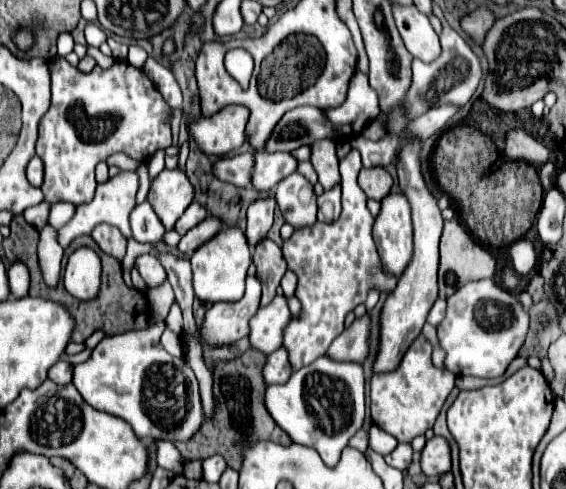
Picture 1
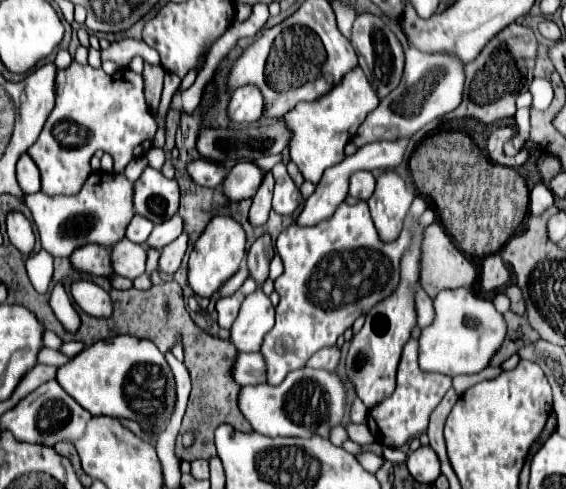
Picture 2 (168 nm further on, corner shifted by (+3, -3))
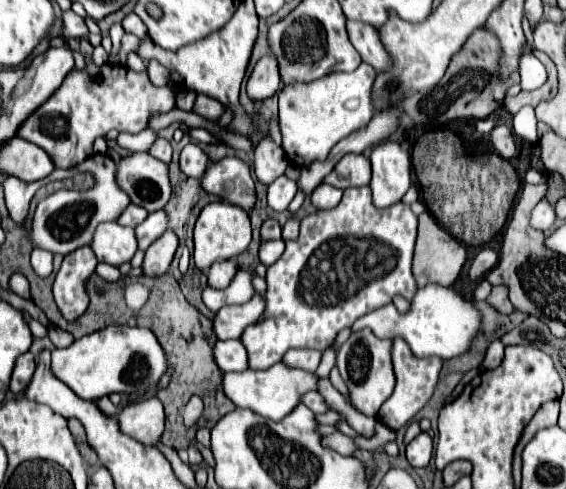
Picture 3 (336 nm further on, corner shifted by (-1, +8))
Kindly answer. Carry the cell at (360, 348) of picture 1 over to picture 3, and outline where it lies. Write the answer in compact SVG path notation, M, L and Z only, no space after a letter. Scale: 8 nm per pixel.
M291 349L283 355L283 365L293 369L307 369L311 373L315 373L319 361L321 361L321 351L315 349Z

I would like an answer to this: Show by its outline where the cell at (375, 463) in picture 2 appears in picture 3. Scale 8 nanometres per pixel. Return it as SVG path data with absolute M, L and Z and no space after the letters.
M331 433L331 435L323 435L321 437L321 445L327 449L337 451L339 455L351 455L353 451L357 451L355 443L351 437L343 435L343 433Z

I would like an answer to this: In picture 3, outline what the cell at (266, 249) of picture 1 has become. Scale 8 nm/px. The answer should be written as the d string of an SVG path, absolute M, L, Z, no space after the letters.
M267 219L261 227L263 239L281 239L281 225L275 219Z

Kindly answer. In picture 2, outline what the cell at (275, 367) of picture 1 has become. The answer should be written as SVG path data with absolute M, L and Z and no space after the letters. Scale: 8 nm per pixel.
M241 354L233 368L233 376L241 386L247 384L265 384L267 382L267 366L263 354Z

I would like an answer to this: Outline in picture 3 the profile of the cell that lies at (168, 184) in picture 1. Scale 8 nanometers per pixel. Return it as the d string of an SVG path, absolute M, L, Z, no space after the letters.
M133 153L121 157L117 165L117 185L129 195L133 205L159 211L171 197L167 165L149 157L147 153Z

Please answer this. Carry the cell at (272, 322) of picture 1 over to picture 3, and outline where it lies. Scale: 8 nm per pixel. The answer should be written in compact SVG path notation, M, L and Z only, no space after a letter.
M253 295L253 299L243 303L243 305L225 305L213 317L213 333L217 339L239 339L243 329L247 325L253 325L253 321L257 321L257 317L261 317L263 311L265 311L263 295Z

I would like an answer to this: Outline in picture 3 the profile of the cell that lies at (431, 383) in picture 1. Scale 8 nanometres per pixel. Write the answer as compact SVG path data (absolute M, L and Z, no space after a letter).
M393 341L391 363L393 363L397 385L395 385L393 395L383 403L379 419L397 431L397 429L405 427L417 415L417 411L421 411L425 407L429 397L433 395L437 379L439 379L439 371L441 371L441 359L439 357L413 357L413 353L409 353L409 347L405 345L405 341Z

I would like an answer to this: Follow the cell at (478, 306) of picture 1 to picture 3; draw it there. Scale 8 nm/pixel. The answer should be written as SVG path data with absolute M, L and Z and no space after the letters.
M425 285L423 289L417 289L413 301L409 303L407 313L399 313L395 305L389 303L357 319L351 331L371 329L373 335L379 339L401 337L417 357L437 355L441 359L453 359L465 353L465 349L469 349L469 341L473 341L473 337L479 333L479 327L481 327L481 317L473 307L473 301L463 299L451 287Z

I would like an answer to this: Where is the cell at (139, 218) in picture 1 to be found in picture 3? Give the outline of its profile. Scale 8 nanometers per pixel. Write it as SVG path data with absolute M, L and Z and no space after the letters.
M127 205L125 213L121 213L121 215L117 217L117 223L119 223L119 225L127 225L127 227L137 227L145 217L147 217L145 209L141 209L141 207L137 207L137 205Z

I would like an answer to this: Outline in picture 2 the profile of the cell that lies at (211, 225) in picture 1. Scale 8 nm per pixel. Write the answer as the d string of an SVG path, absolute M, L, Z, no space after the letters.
M181 234L177 240L173 240L171 244L167 244L165 248L161 248L161 258L159 258L159 270L167 272L167 274L173 274L179 264L181 264L181 258L185 256L187 252L187 246L189 246L189 234Z

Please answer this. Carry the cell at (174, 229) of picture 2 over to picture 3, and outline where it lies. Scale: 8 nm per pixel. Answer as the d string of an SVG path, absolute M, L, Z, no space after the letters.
M157 211L157 213L149 213L149 217L135 227L135 235L137 235L137 249L145 251L157 237L161 237L167 231L167 221L165 221L165 213Z

